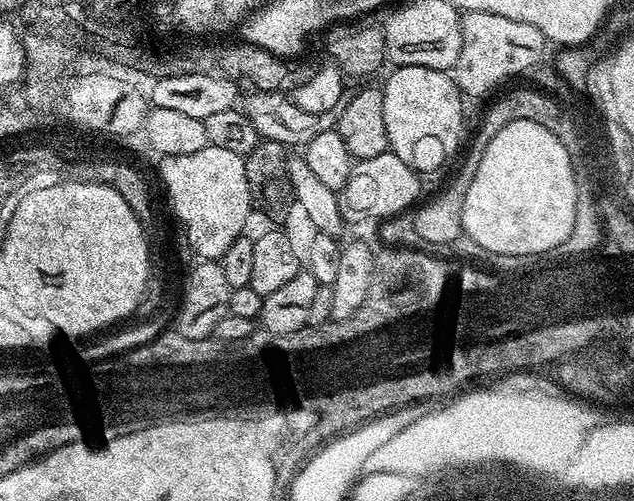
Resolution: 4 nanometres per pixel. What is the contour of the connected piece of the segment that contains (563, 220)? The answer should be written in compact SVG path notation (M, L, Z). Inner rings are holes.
M517 119L509 123L509 127L501 127L501 131L489 139L489 147L485 147L485 155L481 155L481 164L477 166L477 175L473 175L469 191L465 191L465 236L479 243L487 254L503 256L537 255L565 243L574 229L577 207L571 159L562 146L562 139L541 127L541 123Z

